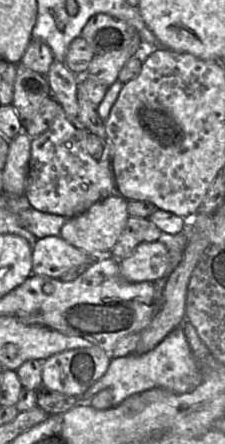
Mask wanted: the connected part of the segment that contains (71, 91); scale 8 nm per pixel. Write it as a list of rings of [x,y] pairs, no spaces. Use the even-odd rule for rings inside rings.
[[[54,61],[47,74],[47,80],[52,97],[61,105],[64,112],[77,117],[79,112],[78,76],[67,67],[65,62]]]

